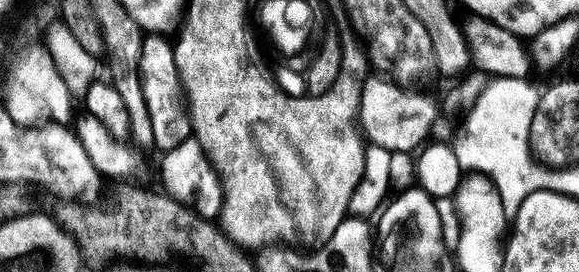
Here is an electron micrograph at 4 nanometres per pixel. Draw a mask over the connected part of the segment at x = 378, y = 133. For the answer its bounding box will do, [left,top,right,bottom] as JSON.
[356,77,438,151]

